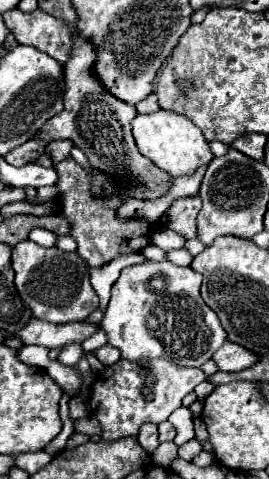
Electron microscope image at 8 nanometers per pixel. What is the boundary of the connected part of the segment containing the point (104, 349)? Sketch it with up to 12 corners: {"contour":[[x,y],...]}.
{"contour":[[110,345],[92,351],[100,363],[110,365],[120,359],[120,351]]}

